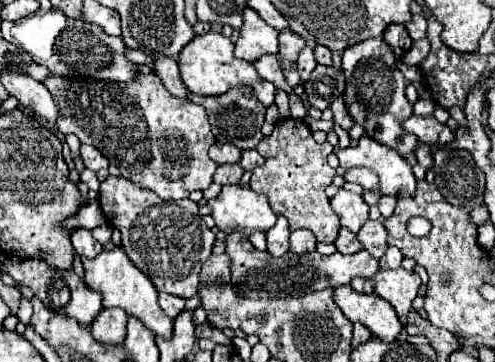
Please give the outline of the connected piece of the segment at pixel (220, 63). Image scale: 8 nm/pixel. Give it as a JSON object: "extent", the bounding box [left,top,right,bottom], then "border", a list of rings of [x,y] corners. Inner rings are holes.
{"extent":[176,31,276,107],"border":[[[210,31],[210,33],[206,33],[206,35],[194,37],[194,39],[186,45],[186,49],[182,49],[182,53],[178,55],[176,61],[178,61],[178,65],[180,65],[180,75],[182,75],[184,85],[186,85],[192,93],[196,93],[196,95],[204,95],[204,97],[212,95],[212,97],[216,97],[216,95],[228,93],[228,91],[234,89],[234,87],[248,87],[248,89],[254,93],[254,97],[256,97],[262,105],[270,107],[270,105],[274,103],[276,87],[274,87],[272,83],[264,81],[264,79],[258,75],[258,71],[254,69],[252,63],[242,61],[242,59],[236,59],[236,57],[234,57],[234,43],[232,43],[228,37],[224,37],[222,33],[212,33],[212,31]]]}

